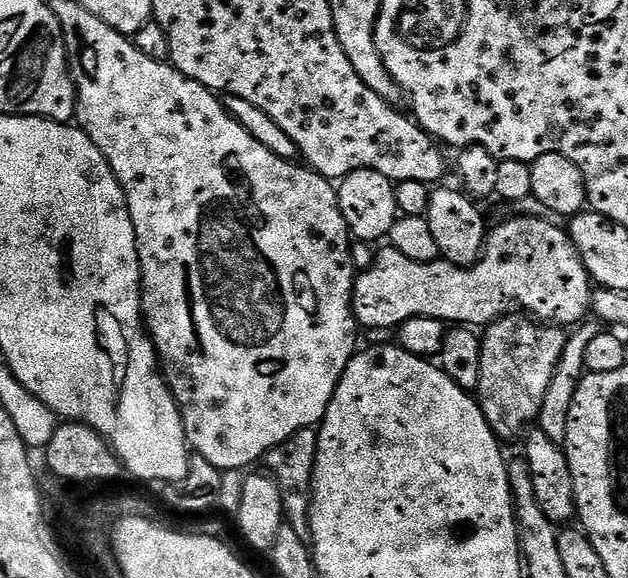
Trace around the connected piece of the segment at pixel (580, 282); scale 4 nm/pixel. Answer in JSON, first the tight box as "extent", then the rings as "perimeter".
{"extent":[352,216,594,330],"perimeter":[[[520,216],[487,233],[483,253],[473,268],[459,268],[443,258],[435,260],[433,264],[410,262],[406,254],[398,254],[398,250],[391,246],[381,247],[374,266],[357,275],[352,288],[352,313],[356,315],[356,323],[361,329],[396,330],[410,318],[419,316],[443,320],[448,326],[489,326],[509,314],[519,312],[531,314],[537,321],[549,326],[569,326],[592,312],[593,291],[594,281],[567,231],[561,225],[559,228],[536,216]]]}

